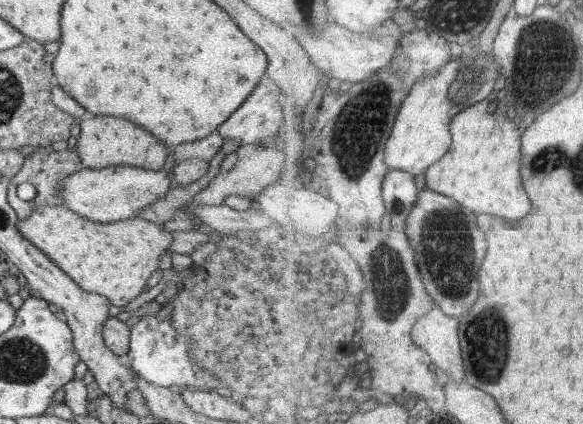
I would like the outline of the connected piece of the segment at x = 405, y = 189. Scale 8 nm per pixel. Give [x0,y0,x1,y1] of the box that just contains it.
[384,169,421,229]

